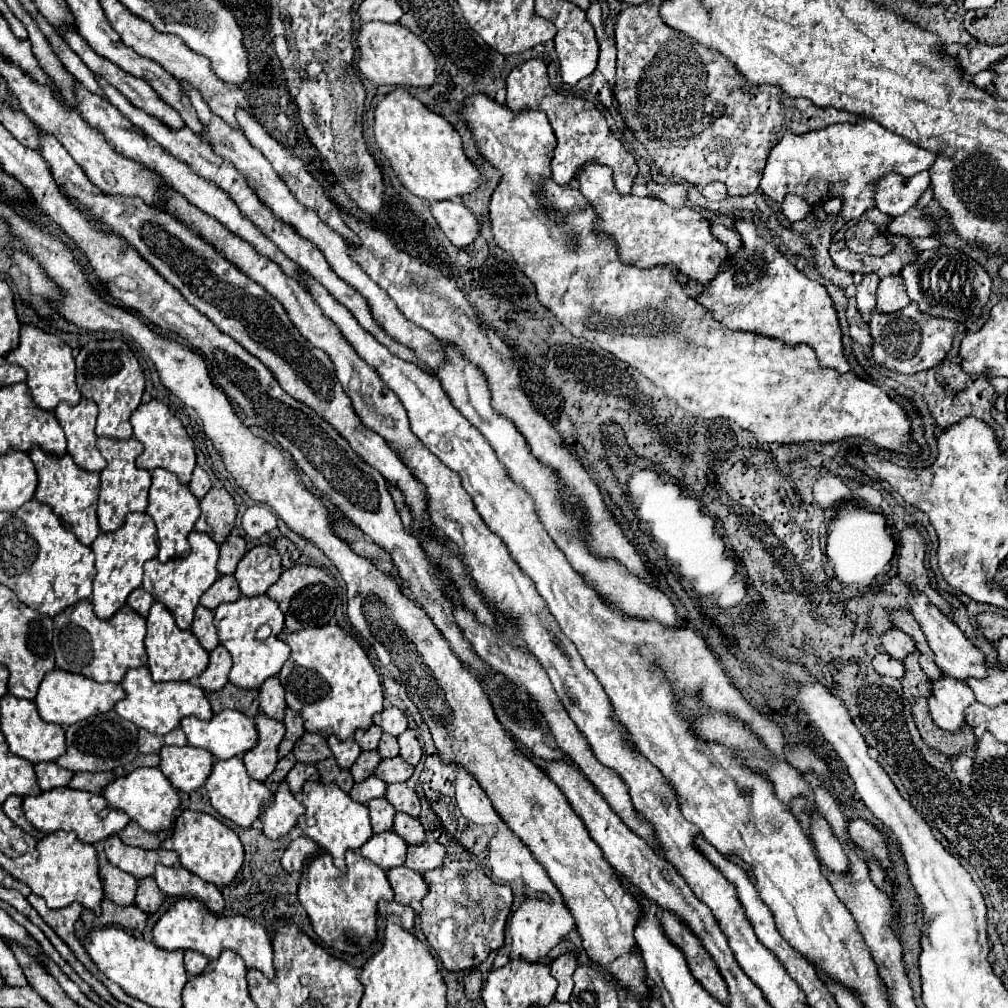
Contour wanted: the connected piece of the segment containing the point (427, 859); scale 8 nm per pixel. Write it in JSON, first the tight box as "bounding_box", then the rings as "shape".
{"bounding_box":[405,842,445,874],"shape":[[[425,842],[421,846],[409,846],[405,864],[415,872],[425,874],[433,868],[439,868],[443,862],[445,862],[445,846],[441,846],[439,842]]]}

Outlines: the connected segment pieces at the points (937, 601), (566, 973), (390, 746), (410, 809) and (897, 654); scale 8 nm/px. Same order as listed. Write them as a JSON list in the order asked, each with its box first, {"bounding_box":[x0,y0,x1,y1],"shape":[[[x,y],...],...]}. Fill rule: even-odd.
[{"bounding_box":[897,526,951,614],"shape":[[[905,526],[901,532],[901,546],[897,552],[897,566],[899,566],[899,576],[903,578],[905,584],[913,584],[919,588],[931,604],[935,604],[943,614],[951,614],[951,606],[945,602],[945,598],[935,592],[929,586],[929,576],[925,568],[925,538],[919,534],[915,526]]]},{"bounding_box":[551,952,577,1002],"shape":[[[565,952],[561,954],[553,964],[551,964],[551,976],[559,982],[555,1000],[557,1002],[569,1002],[571,990],[573,990],[573,972],[577,968],[577,956],[575,952]]]},{"bounding_box":[377,734,399,758],"shape":[[[383,734],[383,738],[381,738],[377,750],[379,750],[381,758],[395,758],[395,756],[399,756],[397,738],[393,738],[393,736],[389,736],[389,734]]]},{"bounding_box":[387,782,421,818],"shape":[[[403,782],[387,786],[387,800],[397,812],[405,812],[413,818],[419,818],[419,814],[421,814],[421,802],[419,802],[417,792],[413,792]]]},{"bounding_box":[881,628,915,660],"shape":[[[891,628],[887,632],[881,634],[881,644],[885,648],[885,652],[891,656],[891,658],[897,658],[897,660],[903,660],[907,654],[915,652],[915,642],[901,630],[897,628]]]}]

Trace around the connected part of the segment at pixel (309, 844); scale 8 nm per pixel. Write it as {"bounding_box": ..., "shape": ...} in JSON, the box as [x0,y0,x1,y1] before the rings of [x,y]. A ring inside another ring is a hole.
{"bounding_box":[281,836,319,872],"shape":[[[301,836],[297,840],[293,840],[289,844],[289,848],[285,850],[283,858],[281,858],[281,866],[287,870],[287,872],[295,872],[295,870],[301,870],[303,868],[303,862],[311,856],[315,856],[319,852],[319,846],[307,838],[307,836]]]}

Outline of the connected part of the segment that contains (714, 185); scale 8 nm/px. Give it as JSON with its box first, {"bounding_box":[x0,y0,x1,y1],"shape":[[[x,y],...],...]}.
{"bounding_box":[701,182,725,200],"shape":[[[711,182],[709,186],[701,188],[701,194],[707,200],[725,200],[725,186],[719,184],[719,182]]]}

